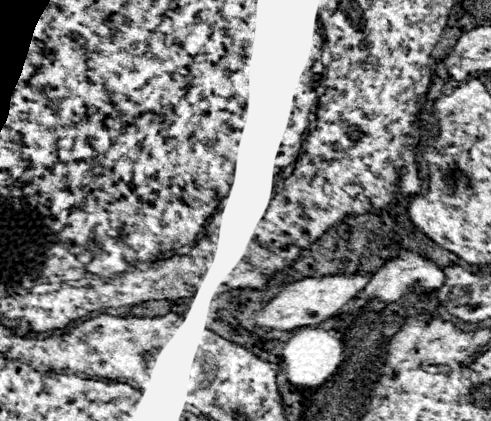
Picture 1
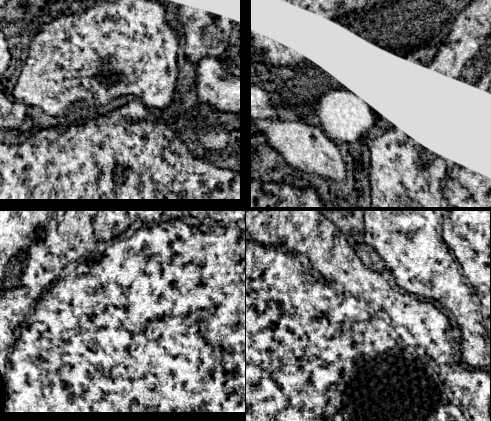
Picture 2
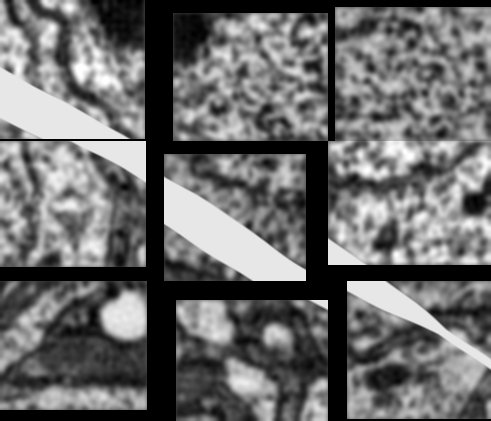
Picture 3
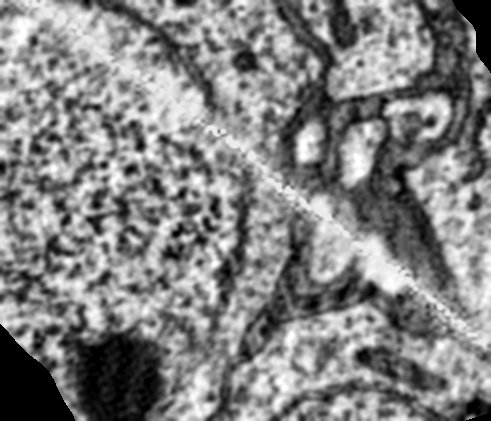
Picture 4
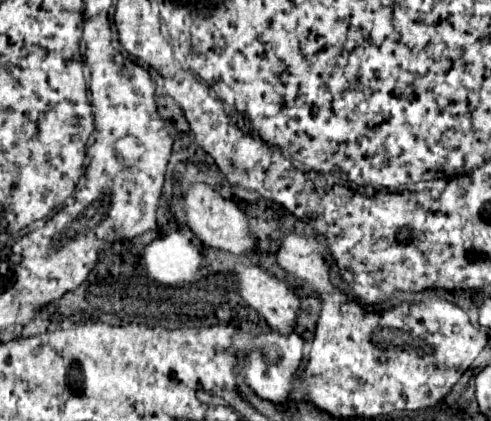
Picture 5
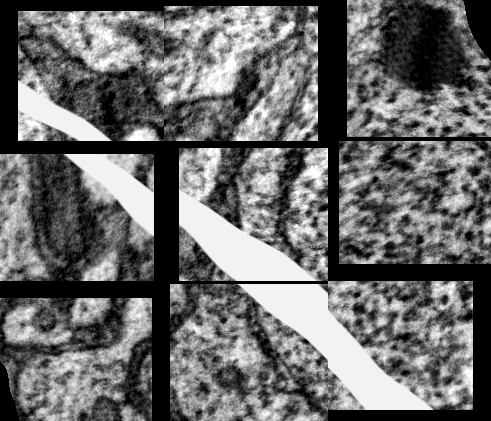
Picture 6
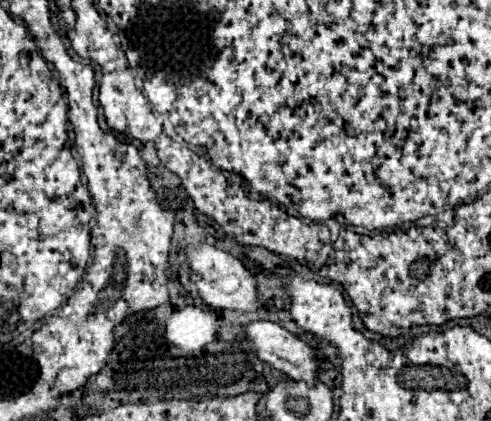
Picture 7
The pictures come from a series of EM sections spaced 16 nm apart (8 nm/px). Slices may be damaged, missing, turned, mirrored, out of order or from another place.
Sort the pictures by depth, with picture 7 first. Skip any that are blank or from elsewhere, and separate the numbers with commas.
7, 6, 5, 4, 3, 2, 1

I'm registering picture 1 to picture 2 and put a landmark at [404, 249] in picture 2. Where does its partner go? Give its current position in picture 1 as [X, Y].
[136, 342]

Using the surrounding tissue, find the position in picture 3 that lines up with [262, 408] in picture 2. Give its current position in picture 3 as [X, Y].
[283, 40]

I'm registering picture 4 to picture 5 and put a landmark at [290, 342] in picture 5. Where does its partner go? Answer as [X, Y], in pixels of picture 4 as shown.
[391, 115]

